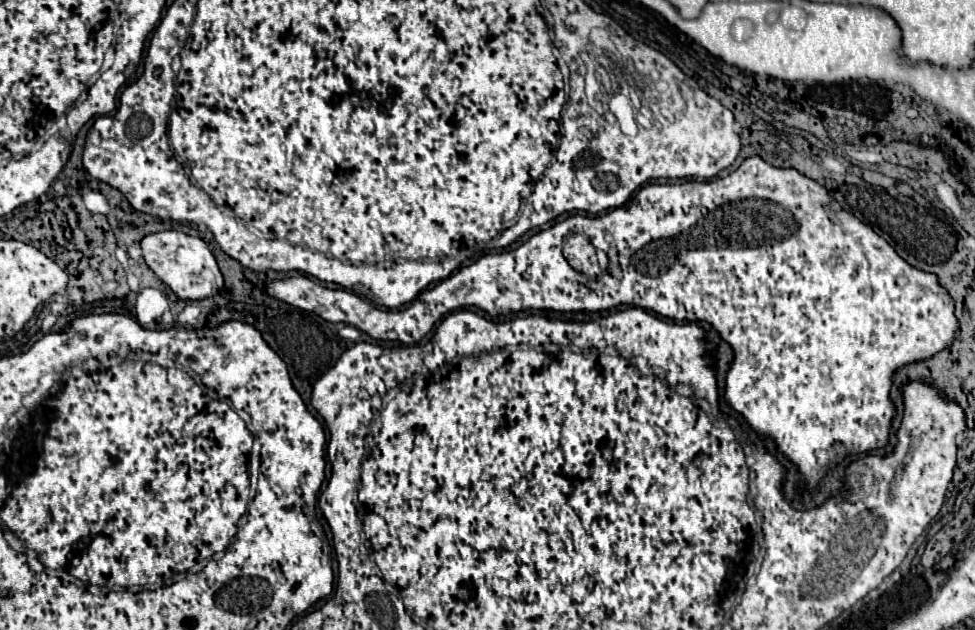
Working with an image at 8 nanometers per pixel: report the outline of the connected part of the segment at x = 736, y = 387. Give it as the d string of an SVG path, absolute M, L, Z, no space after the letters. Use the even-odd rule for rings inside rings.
M748 157L742 161L742 165L732 171L726 177L716 177L712 181L684 181L684 183L676 183L676 185L644 185L630 201L626 201L622 207L610 211L604 217L584 217L584 215L572 215L562 223L556 223L554 227L540 231L536 235L532 235L526 243L522 243L518 249L514 251L506 251L506 253L498 253L498 255L484 255L480 257L476 263L472 263L470 267L464 267L460 271L456 271L454 275L450 275L448 279L440 281L438 285L434 285L432 289L420 293L416 297L416 301L412 301L408 307L402 309L378 309L372 303L366 303L364 299L360 299L358 295L344 291L344 289L328 289L312 279L308 279L306 275L296 275L290 279L282 279L282 281L268 281L266 289L272 297L286 301L298 309L304 311L312 311L316 315L320 315L326 321L332 323L350 323L354 327L358 327L360 331L368 333L374 339L384 339L384 341L398 341L404 345L414 345L418 343L422 337L426 337L430 333L430 329L434 327L434 323L438 319L442 319L446 313L460 309L460 307L478 307L482 311L486 311L490 317L498 317L498 315L508 315L508 313L516 313L516 311L526 311L526 309L540 309L540 311L586 311L586 313L598 313L598 311L606 311L612 309L616 305L632 305L632 307L642 307L642 309L652 309L656 315L662 315L666 319L686 319L686 321L706 321L712 325L712 329L724 339L728 341L728 345L734 351L734 361L730 363L730 369L726 373L726 385L724 385L724 399L726 403L738 411L744 421L750 425L750 429L754 433L758 433L760 439L770 439L774 441L776 449L796 465L800 479L804 481L802 493L798 495L800 501L810 501L816 487L824 481L824 475L828 473L828 469L832 469L838 461L836 459L844 459L846 455L860 455L860 453L868 453L872 449L880 449L886 447L890 441L888 429L890 423L896 415L896 405L890 401L890 387L892 387L892 377L896 373L898 367L910 365L910 363L918 363L918 361L926 361L930 357L934 357L936 353L940 353L942 349L948 349L954 341L954 333L958 329L958 319L954 315L954 301L950 297L950 293L940 285L938 277L934 273L926 273L920 271L916 267L912 267L908 261L904 261L892 245L888 245L870 225L862 223L860 219L856 219L852 213L848 211L838 211L834 213L830 209L832 205L832 193L816 183L814 179L802 175L796 169L780 169L774 167L770 163L766 163L762 157ZM572 233L584 233L590 237L592 245L596 249L602 249L608 255L608 269L596 277L590 279L578 271L574 271L568 261L562 255L562 241L566 239L566 235ZM684 233L690 235L692 239L692 249L690 247L682 247L684 243ZM718 243L738 243L736 247L722 247Z

